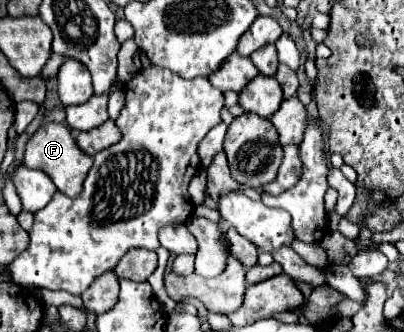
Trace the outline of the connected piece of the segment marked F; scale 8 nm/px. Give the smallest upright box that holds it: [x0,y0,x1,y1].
[23,123,93,197]

